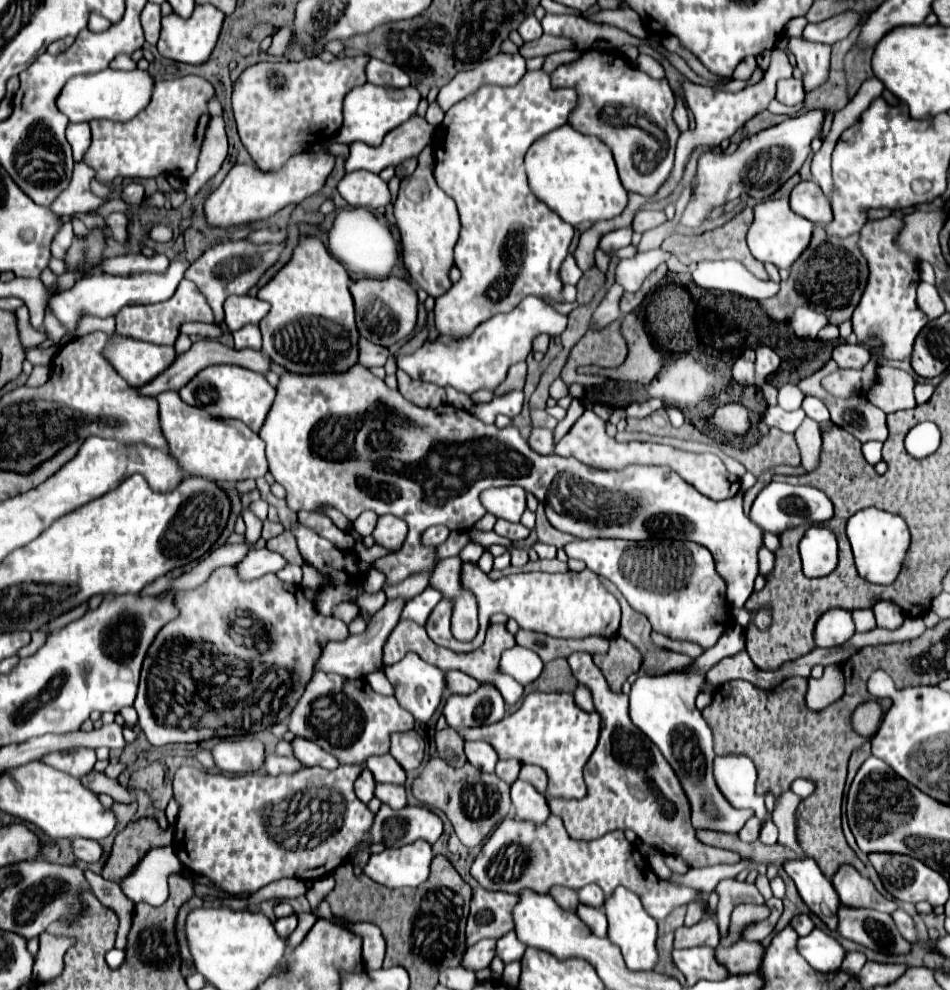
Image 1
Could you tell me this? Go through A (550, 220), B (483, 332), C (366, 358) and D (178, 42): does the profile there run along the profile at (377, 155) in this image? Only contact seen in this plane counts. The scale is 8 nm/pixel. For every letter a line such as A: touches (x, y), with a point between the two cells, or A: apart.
A: touches (433, 135)
B: apart
C: apart
D: apart

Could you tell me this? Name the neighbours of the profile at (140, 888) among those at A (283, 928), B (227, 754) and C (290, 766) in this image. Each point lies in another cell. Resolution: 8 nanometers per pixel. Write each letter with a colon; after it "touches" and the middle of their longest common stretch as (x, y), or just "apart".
A: apart
B: apart
C: apart

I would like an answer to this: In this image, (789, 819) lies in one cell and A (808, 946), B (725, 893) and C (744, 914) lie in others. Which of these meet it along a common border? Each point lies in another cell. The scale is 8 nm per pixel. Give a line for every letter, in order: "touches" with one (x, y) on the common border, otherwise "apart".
A: apart
B: apart
C: apart

